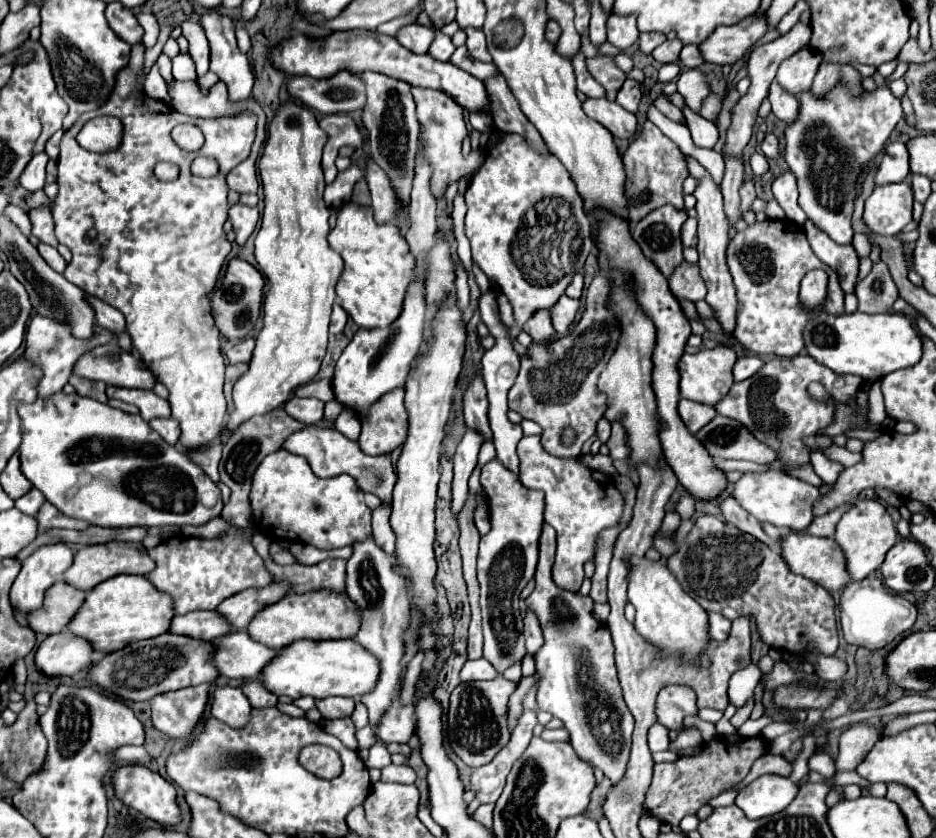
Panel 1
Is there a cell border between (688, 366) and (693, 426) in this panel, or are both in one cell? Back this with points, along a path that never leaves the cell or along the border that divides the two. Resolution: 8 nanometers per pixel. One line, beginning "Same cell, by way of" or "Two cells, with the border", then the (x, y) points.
Two cells, with the border (680, 398), (688, 399), (697, 403), (704, 403), (705, 405), (714, 406)

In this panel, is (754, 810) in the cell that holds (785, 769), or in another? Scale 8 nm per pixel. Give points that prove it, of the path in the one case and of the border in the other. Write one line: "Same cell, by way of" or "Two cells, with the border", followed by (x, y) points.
Two cells, with the border (745, 784), (752, 783), (753, 781), (755, 781), (755, 779), (761, 777), (761, 775), (766, 774), (775, 774), (789, 777)

